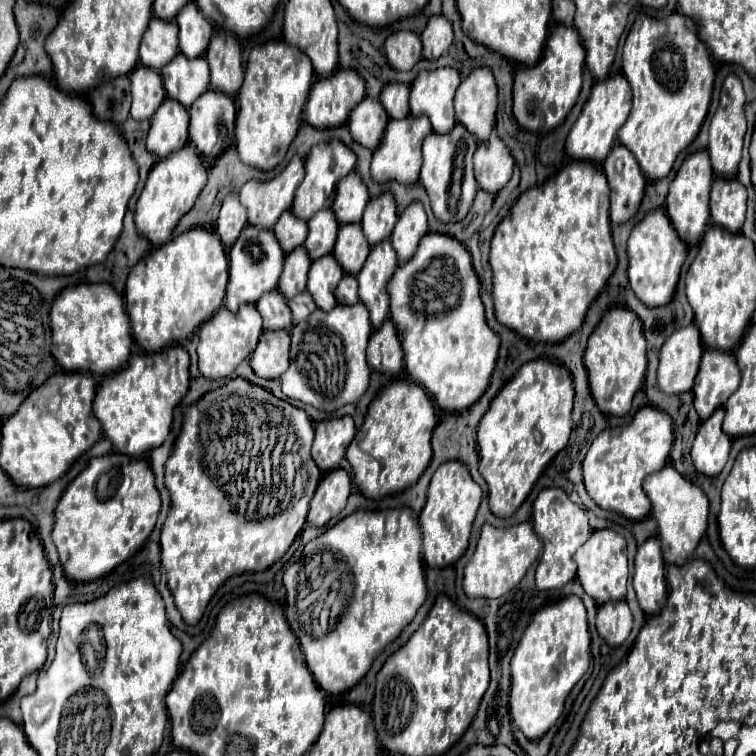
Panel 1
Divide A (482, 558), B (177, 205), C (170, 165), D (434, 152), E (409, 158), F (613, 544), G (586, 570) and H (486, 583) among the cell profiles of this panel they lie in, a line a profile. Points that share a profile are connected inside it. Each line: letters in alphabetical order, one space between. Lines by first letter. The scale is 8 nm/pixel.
A H
B C
D
E
F G

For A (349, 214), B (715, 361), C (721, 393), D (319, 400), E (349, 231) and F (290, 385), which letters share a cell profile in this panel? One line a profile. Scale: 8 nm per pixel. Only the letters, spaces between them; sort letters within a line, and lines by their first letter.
A
B C
D F
E

